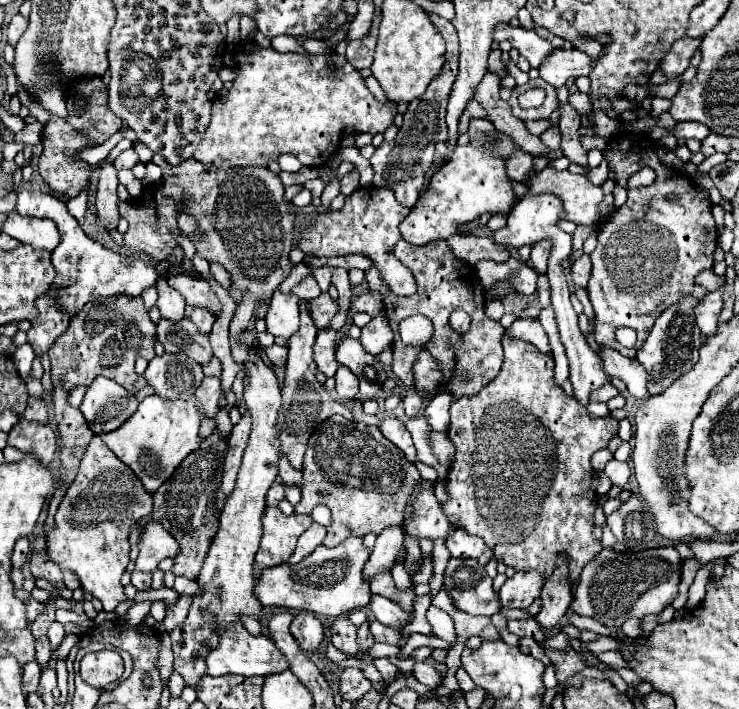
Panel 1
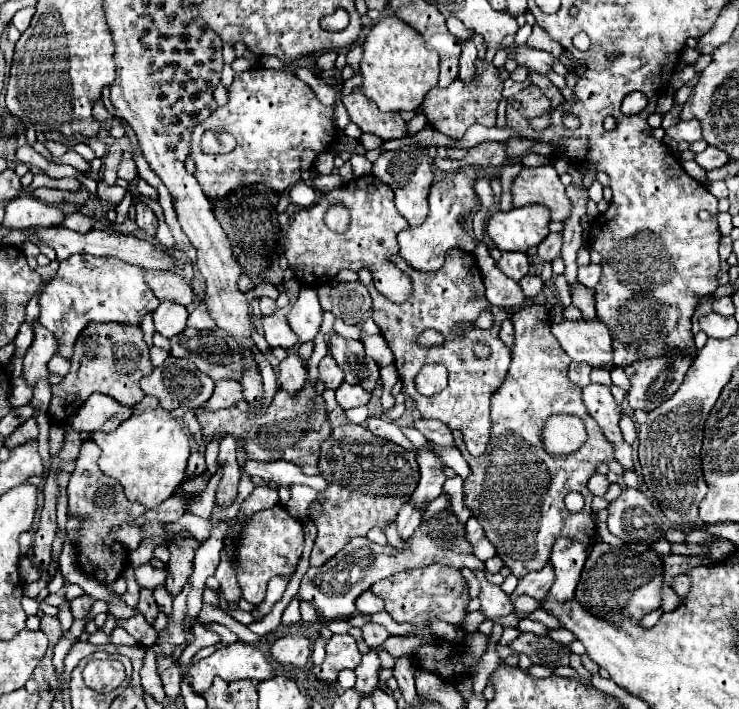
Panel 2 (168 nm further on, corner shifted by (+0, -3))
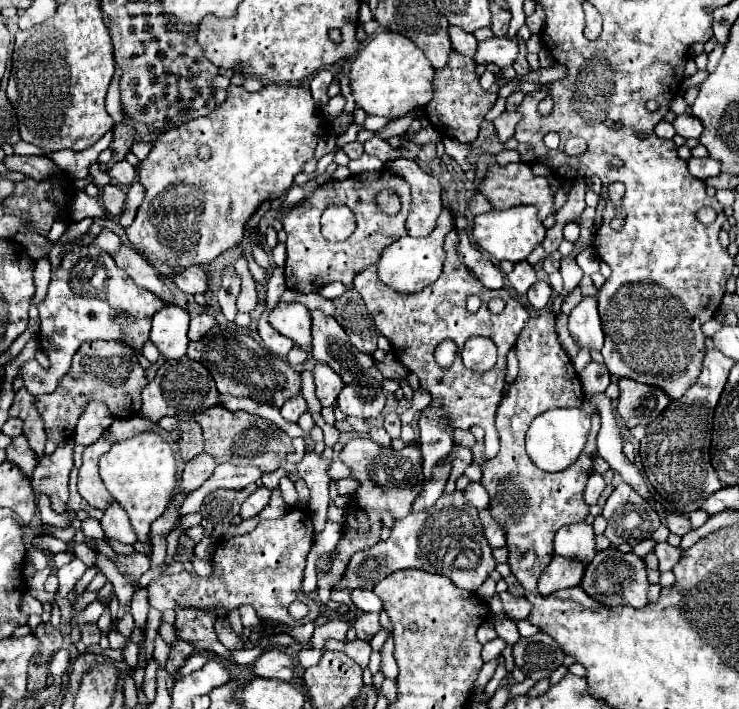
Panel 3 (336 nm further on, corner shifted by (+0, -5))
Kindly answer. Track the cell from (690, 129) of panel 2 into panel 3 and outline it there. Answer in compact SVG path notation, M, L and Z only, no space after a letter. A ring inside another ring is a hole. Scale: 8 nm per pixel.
M681 114L681 116L677 116L677 118L673 120L673 126L675 126L677 134L683 136L683 138L699 138L701 132L703 132L701 122L699 122L695 116L691 116L691 114Z

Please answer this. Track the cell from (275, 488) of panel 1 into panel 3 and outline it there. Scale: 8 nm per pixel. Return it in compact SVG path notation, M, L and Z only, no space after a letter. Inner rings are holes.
M259 486L259 488L241 504L239 516L241 516L243 520L257 516L257 514L269 504L269 496L271 496L271 492L269 492L265 486Z

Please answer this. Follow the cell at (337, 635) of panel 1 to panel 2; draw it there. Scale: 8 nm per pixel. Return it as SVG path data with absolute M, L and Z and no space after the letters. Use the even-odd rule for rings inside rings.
M333 634L327 642L327 656L325 662L321 666L313 666L311 674L329 684L337 682L337 674L343 668L357 668L357 662L361 662L361 652L357 650L357 644L353 640L353 636L349 634Z

